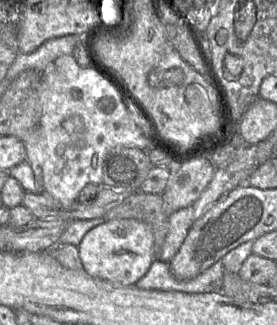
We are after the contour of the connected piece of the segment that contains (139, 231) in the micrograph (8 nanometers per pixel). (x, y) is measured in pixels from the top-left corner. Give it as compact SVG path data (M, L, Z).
M115 219L88 231L78 251L84 271L92 277L121 286L135 285L153 262L154 235L146 223L135 219Z

